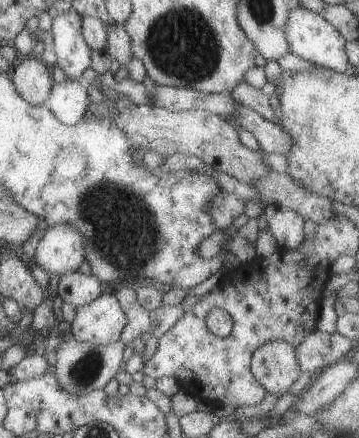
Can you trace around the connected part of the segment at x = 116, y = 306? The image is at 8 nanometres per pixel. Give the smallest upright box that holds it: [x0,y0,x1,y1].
[70,294,126,345]

